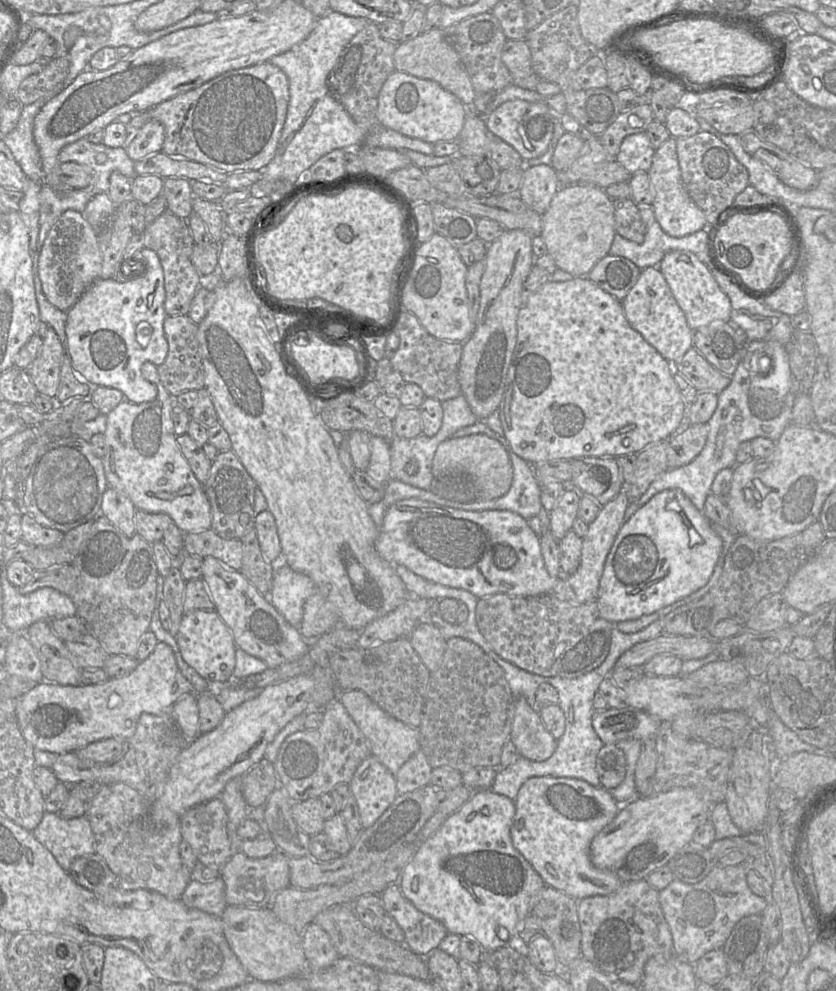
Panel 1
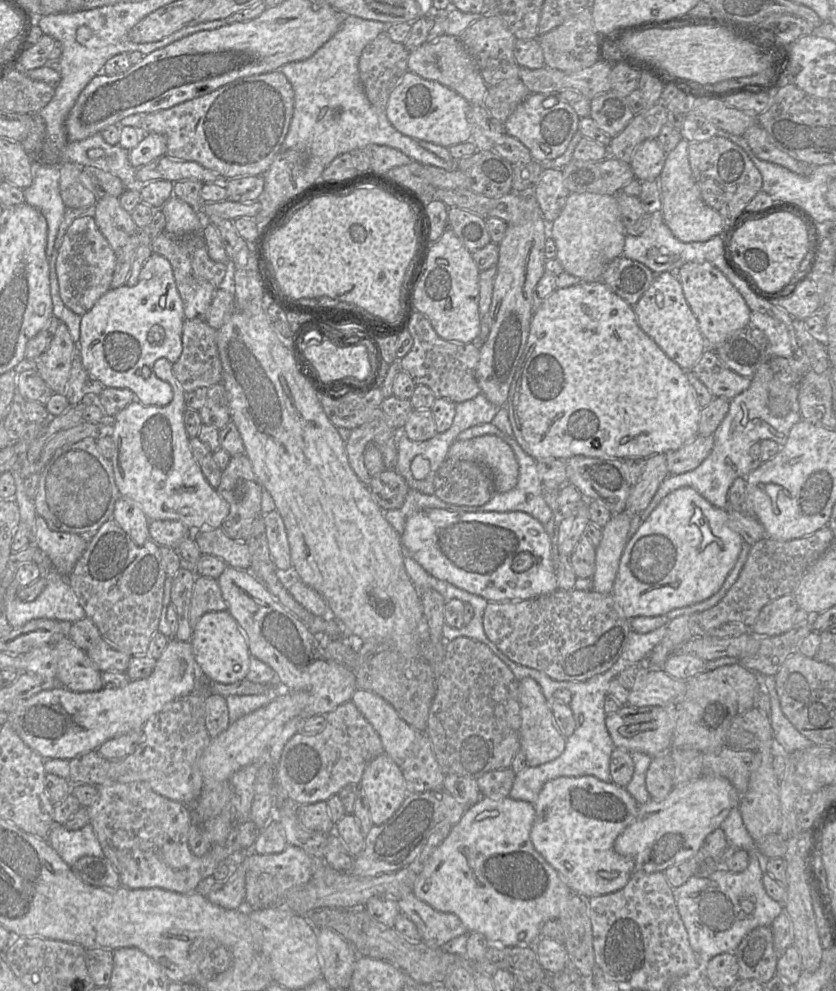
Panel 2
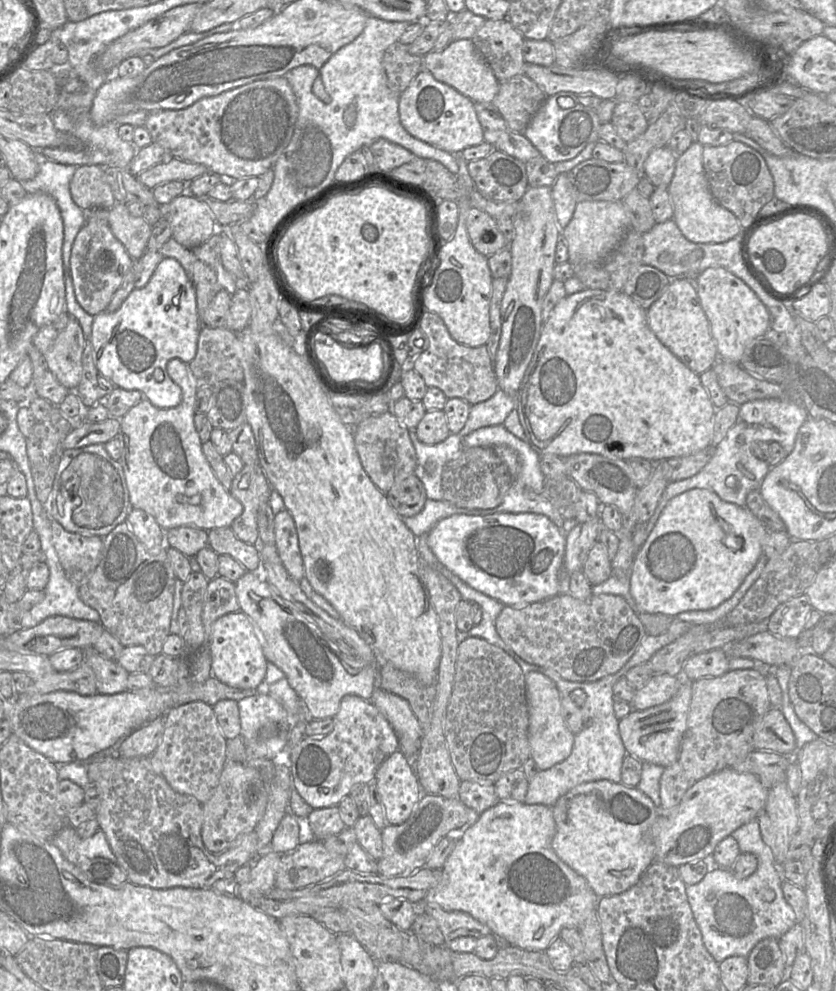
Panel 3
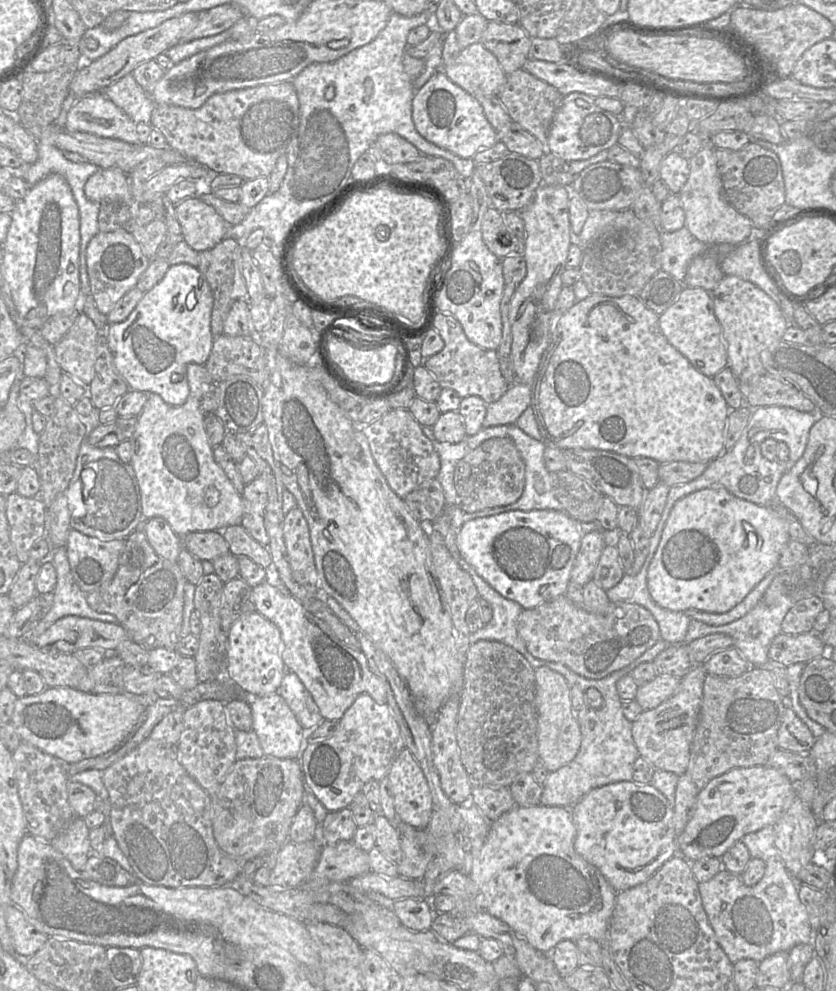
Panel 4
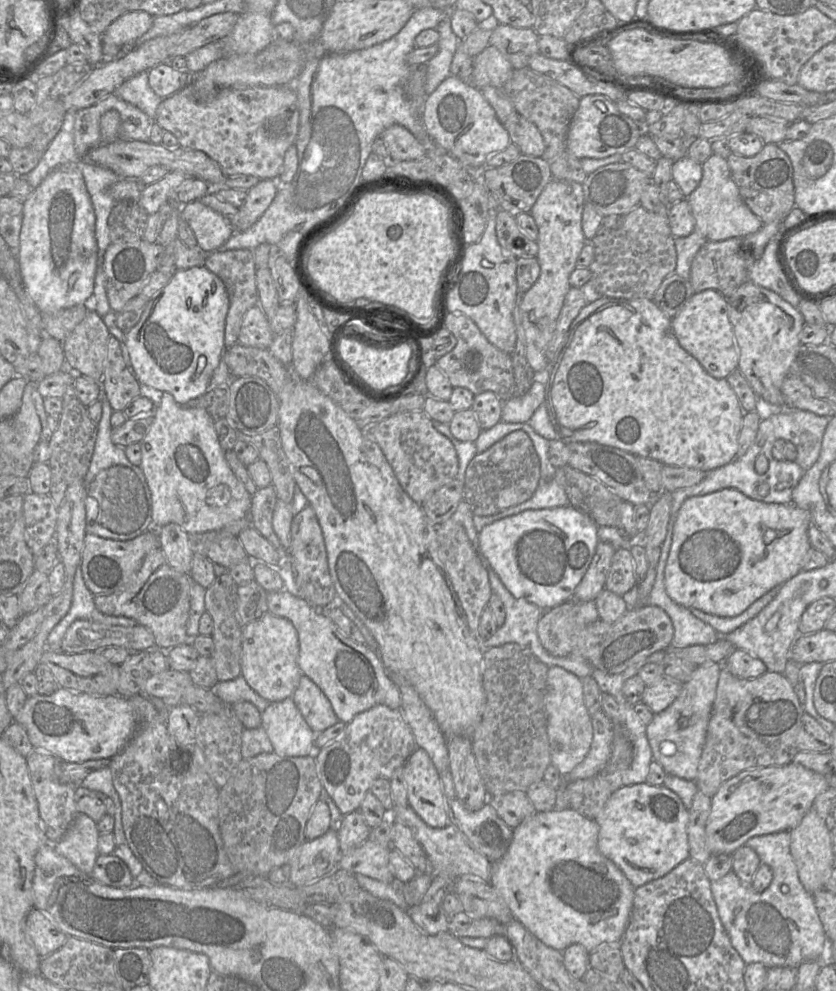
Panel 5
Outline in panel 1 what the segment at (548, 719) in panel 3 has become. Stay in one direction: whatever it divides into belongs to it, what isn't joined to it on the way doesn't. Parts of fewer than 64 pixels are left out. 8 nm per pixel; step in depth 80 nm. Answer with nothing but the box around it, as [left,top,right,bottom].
[510,697,557,761]

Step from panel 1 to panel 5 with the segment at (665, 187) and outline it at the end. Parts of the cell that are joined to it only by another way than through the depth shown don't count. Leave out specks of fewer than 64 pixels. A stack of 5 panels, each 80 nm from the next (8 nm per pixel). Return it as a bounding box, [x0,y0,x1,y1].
[686,154,763,241]

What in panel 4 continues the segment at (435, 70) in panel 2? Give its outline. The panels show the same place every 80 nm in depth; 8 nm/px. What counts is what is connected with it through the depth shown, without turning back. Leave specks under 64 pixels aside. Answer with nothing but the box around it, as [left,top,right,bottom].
[441,42,507,99]

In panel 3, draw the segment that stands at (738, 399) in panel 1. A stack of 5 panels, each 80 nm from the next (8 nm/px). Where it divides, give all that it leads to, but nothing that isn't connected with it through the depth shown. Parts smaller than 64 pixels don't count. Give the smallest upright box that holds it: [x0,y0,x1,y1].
[654,396,809,514]

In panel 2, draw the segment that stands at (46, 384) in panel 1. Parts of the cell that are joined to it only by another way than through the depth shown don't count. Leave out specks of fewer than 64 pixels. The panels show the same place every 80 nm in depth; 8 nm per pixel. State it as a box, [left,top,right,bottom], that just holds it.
[35,323,77,394]

